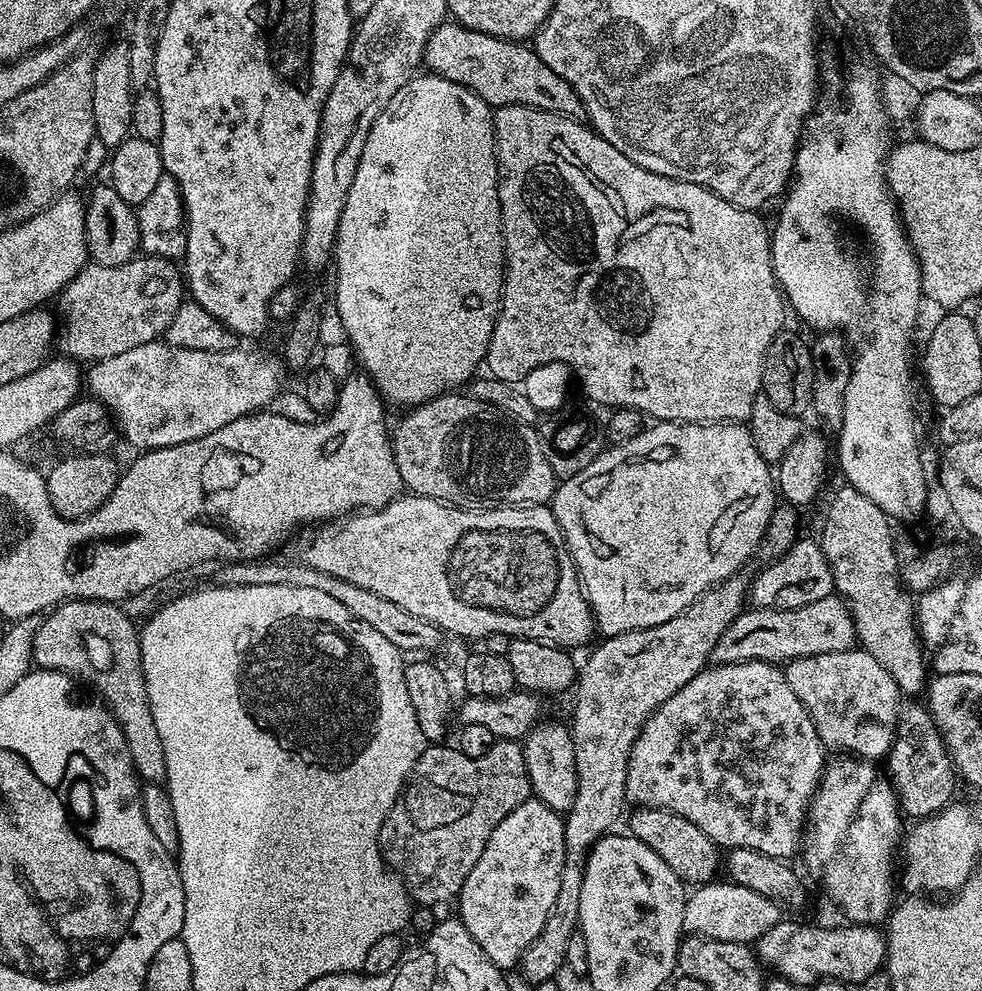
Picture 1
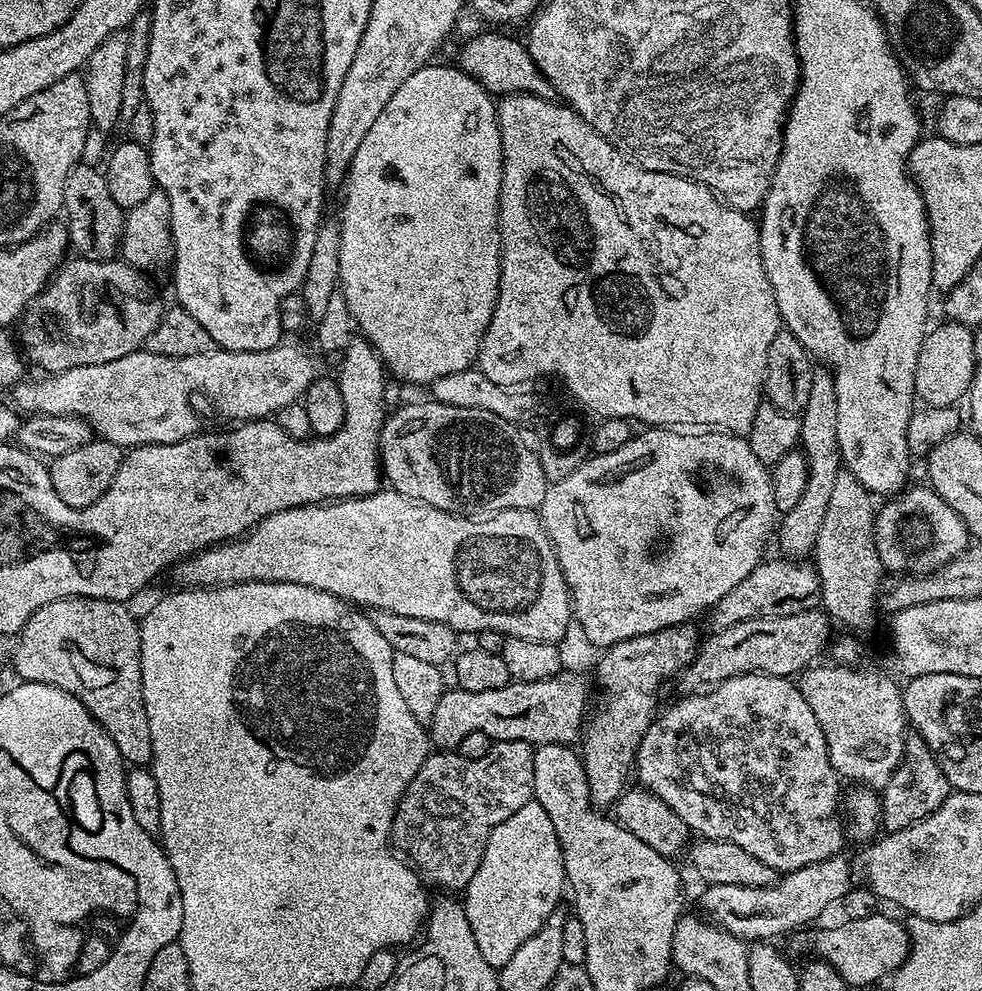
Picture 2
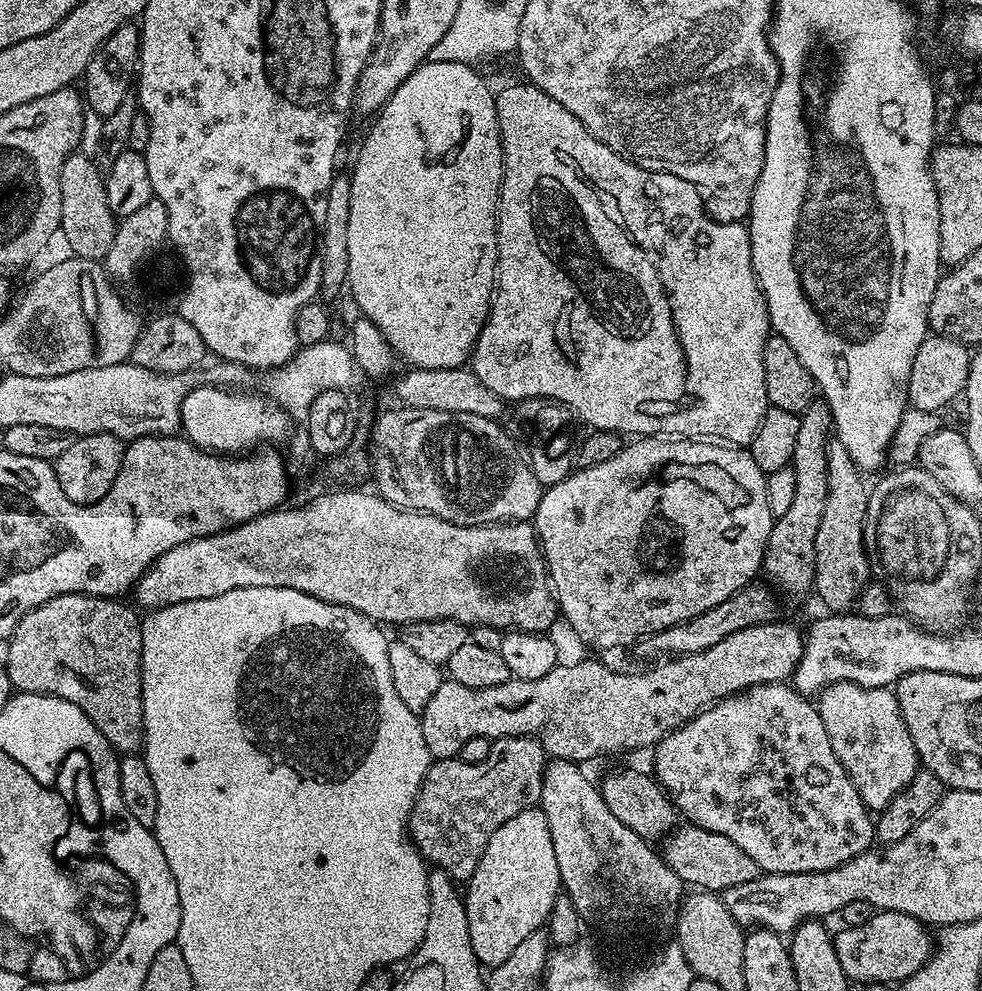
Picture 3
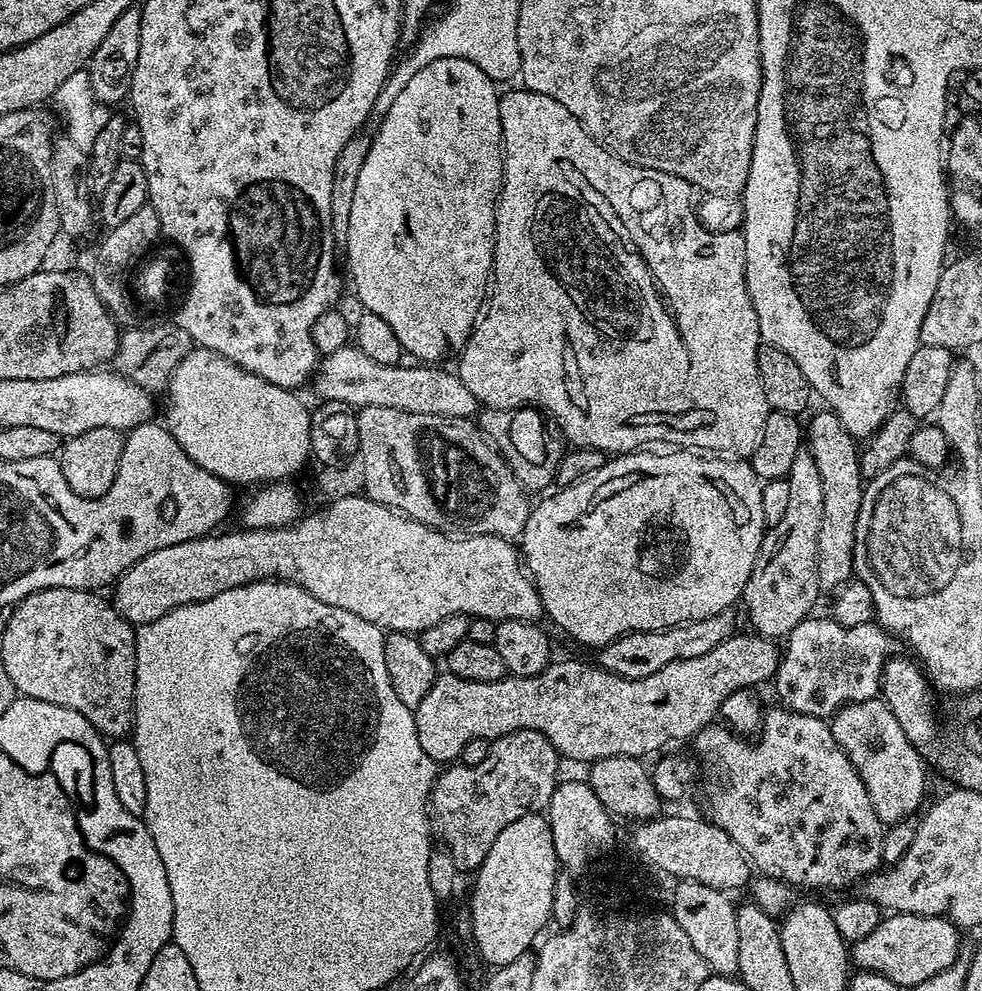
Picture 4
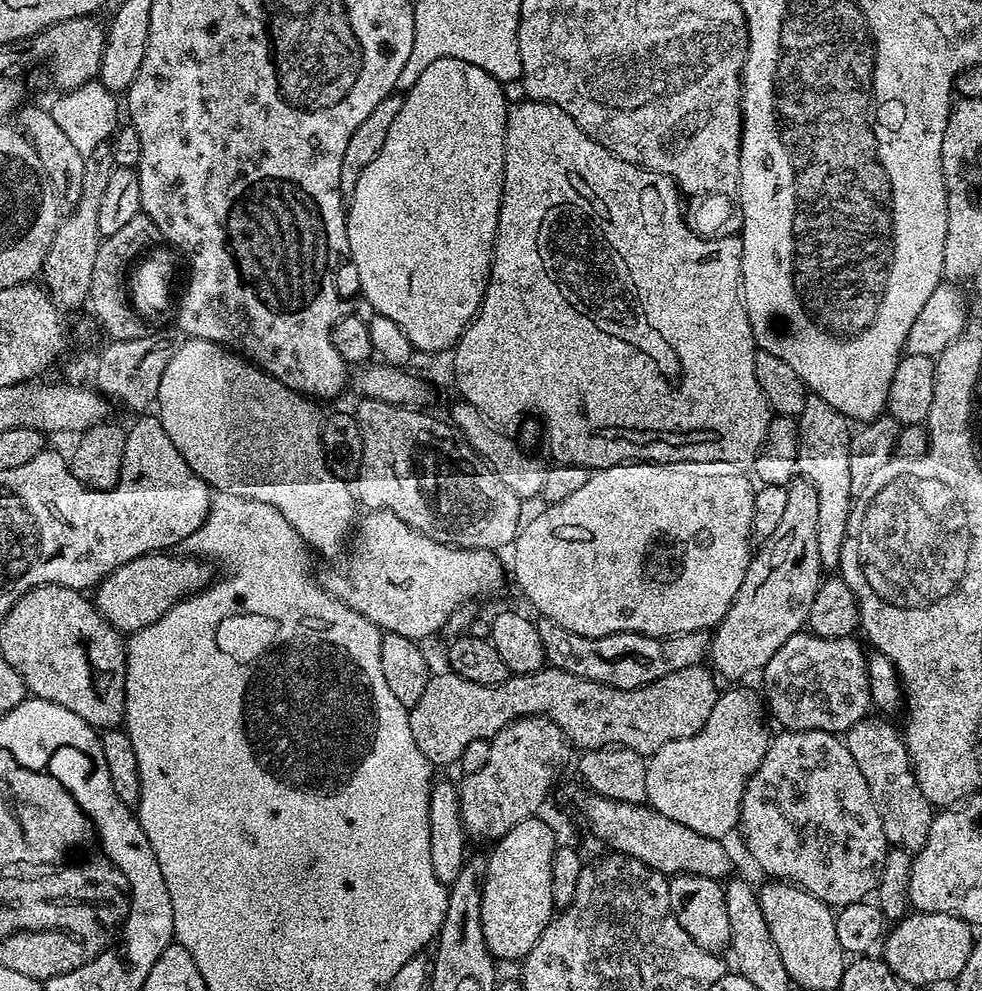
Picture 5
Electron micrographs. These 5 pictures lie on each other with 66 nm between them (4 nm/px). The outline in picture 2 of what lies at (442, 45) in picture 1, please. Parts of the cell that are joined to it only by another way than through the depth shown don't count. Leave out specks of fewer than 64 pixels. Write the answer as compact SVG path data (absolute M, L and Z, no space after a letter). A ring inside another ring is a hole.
M484 33L482 36L472 36L460 48L458 67L470 78L474 78L493 97L503 98L522 92L526 96L537 96L543 100L556 100L554 86L538 70L534 58L530 58L527 47L520 44L512 36Z

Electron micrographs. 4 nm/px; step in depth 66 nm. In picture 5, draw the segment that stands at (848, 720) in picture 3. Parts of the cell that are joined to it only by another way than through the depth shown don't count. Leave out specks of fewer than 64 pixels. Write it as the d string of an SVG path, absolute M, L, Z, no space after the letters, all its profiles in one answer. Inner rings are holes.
M872 719L859 720L853 728L848 729L846 743L854 762L858 762L858 770L862 770L862 778L866 778L866 786L870 786L870 798L874 798L874 806L878 806L882 834L886 834L889 845L915 854L926 842L934 808L918 786L901 729L884 720Z

